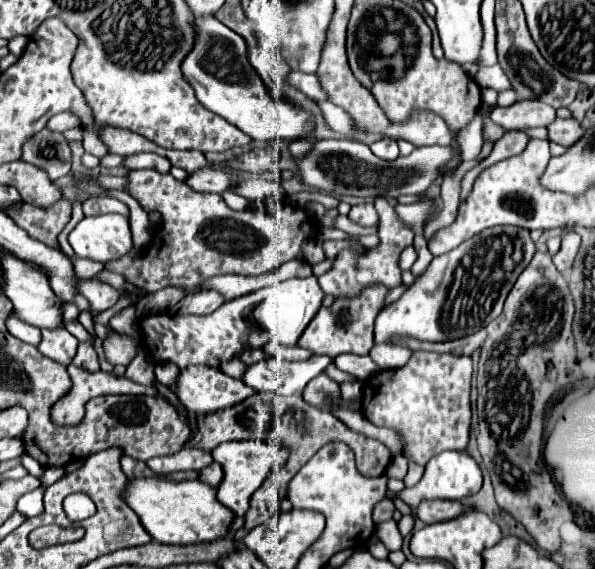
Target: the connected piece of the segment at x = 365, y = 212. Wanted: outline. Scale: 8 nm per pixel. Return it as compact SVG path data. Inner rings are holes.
M364 203L364 205L354 205L348 213L350 221L362 225L362 227L374 227L376 225L376 209L372 203Z

